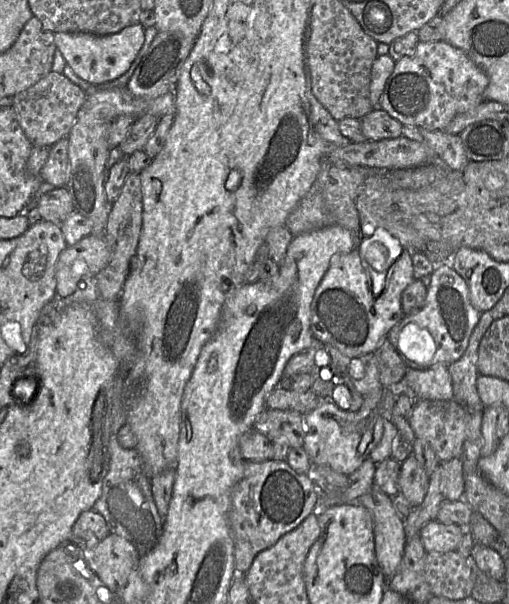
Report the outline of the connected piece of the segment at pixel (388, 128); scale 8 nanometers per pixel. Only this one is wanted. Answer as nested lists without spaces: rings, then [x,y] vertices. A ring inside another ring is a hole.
[[[380,107],[360,119],[362,133],[367,140],[379,141],[402,136],[403,124]]]

